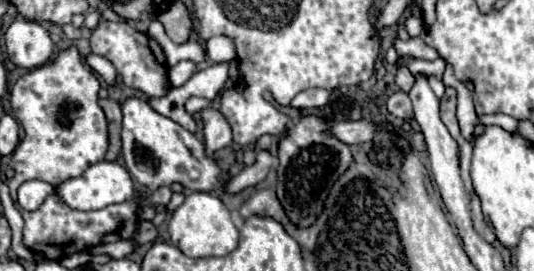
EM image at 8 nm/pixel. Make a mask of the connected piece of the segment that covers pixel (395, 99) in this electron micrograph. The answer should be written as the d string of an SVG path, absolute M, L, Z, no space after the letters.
M395 92L387 98L387 110L397 116L403 122L411 122L413 120L413 108L411 108L411 100L405 92Z

